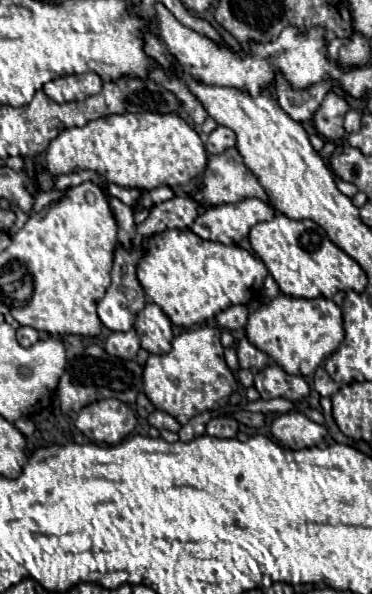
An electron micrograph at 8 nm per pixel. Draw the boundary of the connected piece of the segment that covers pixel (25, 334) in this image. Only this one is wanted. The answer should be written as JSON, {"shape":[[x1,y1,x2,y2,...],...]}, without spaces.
{"shape":[[20,326,20,328,16,330,16,338,18,338,18,344,20,344,20,346,28,348,28,346,32,346,32,344,36,344,36,342,38,342,40,334,38,334,34,328]]}

